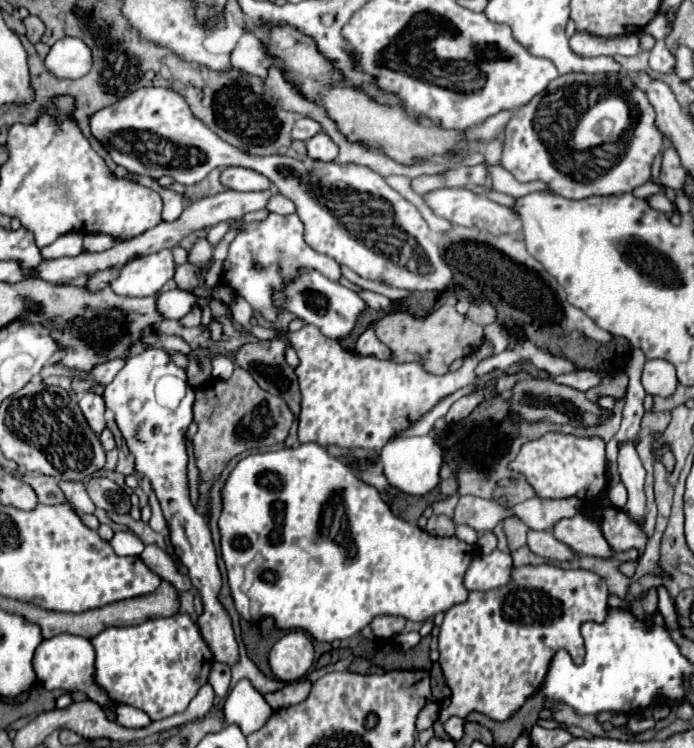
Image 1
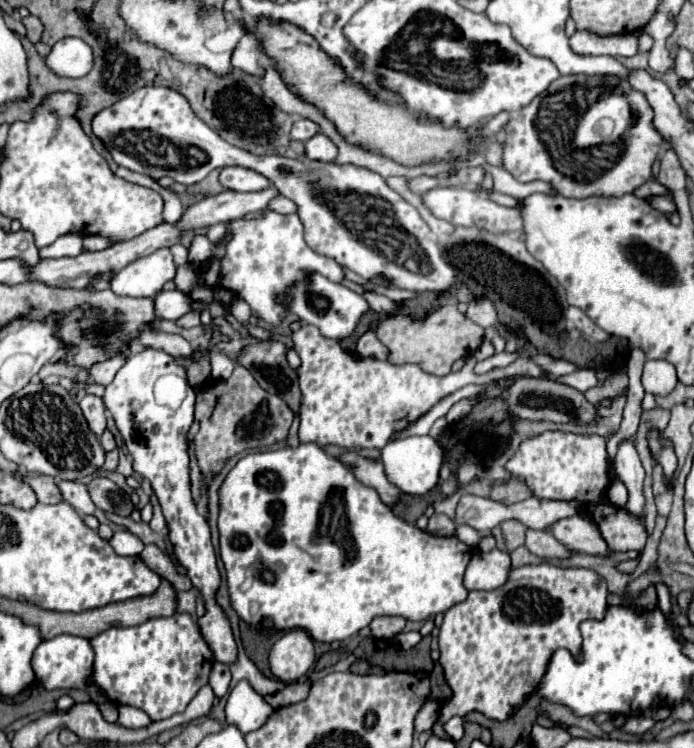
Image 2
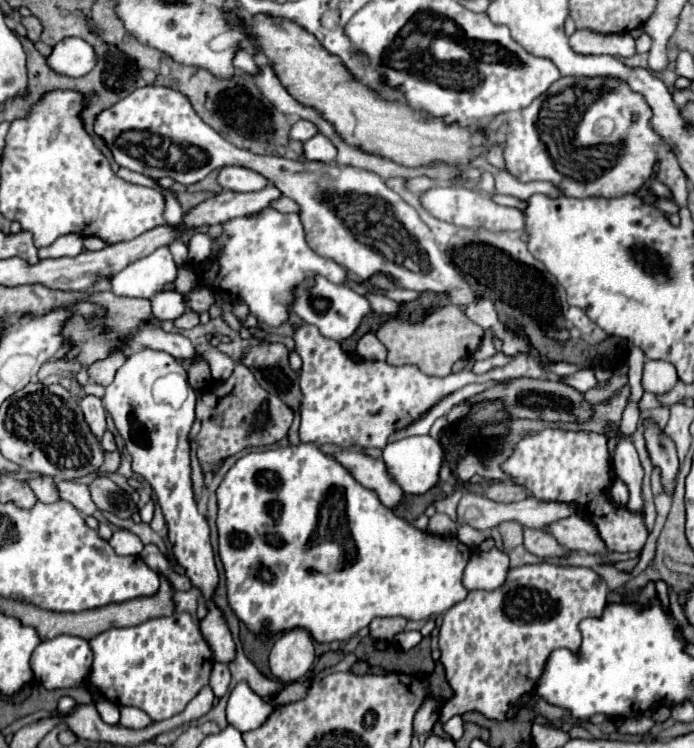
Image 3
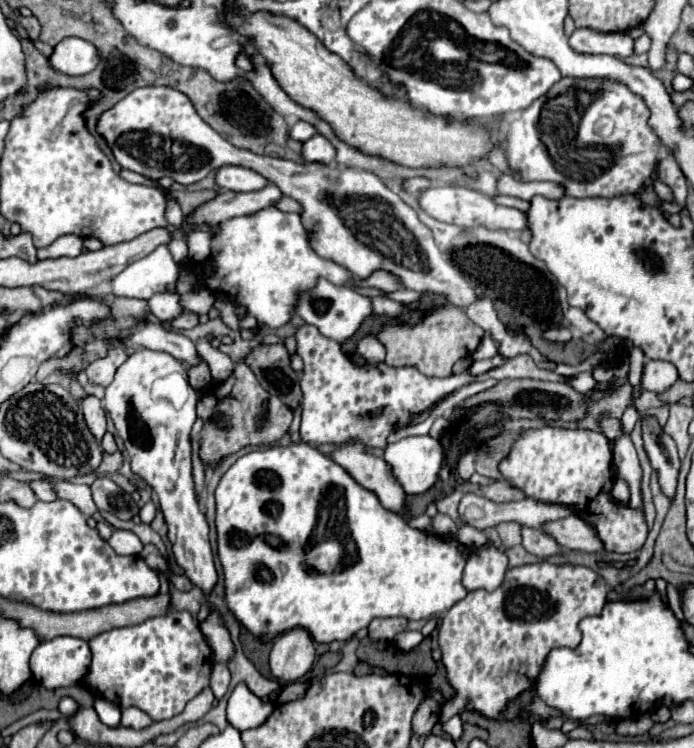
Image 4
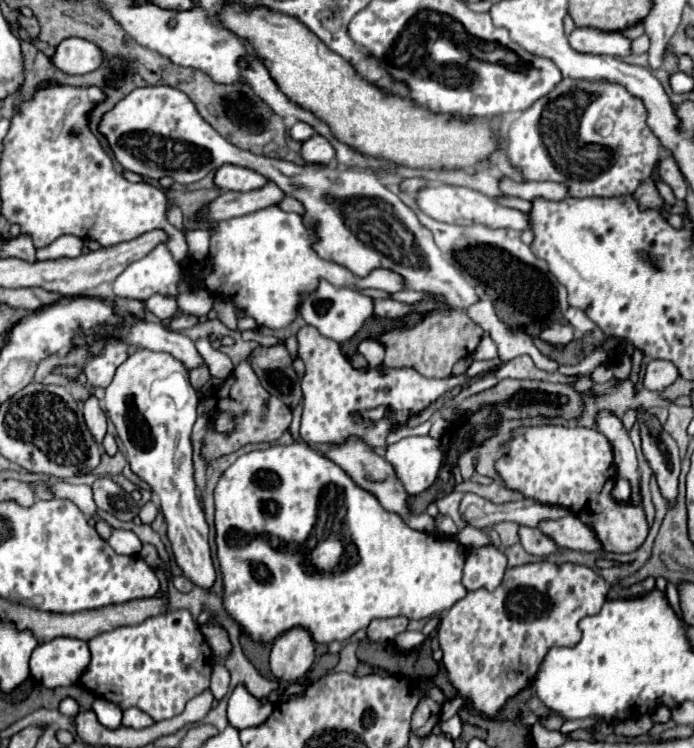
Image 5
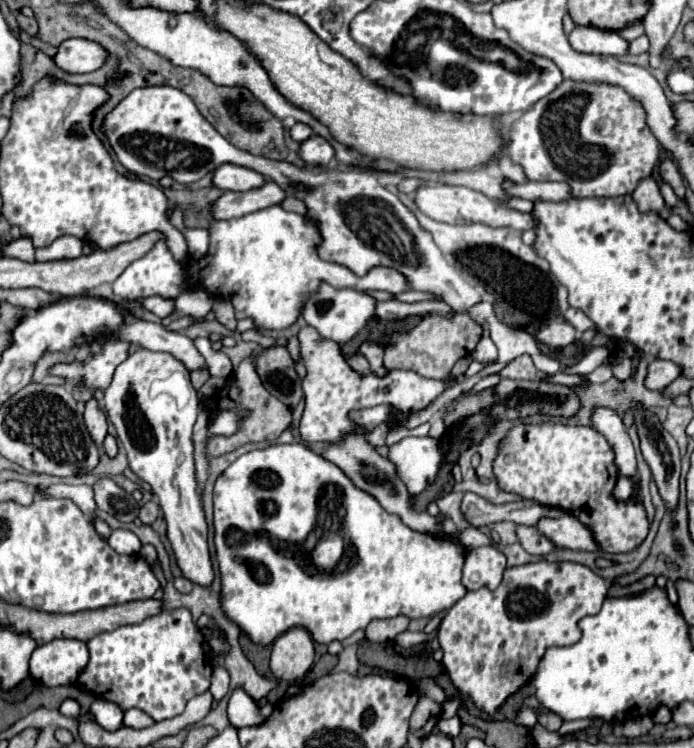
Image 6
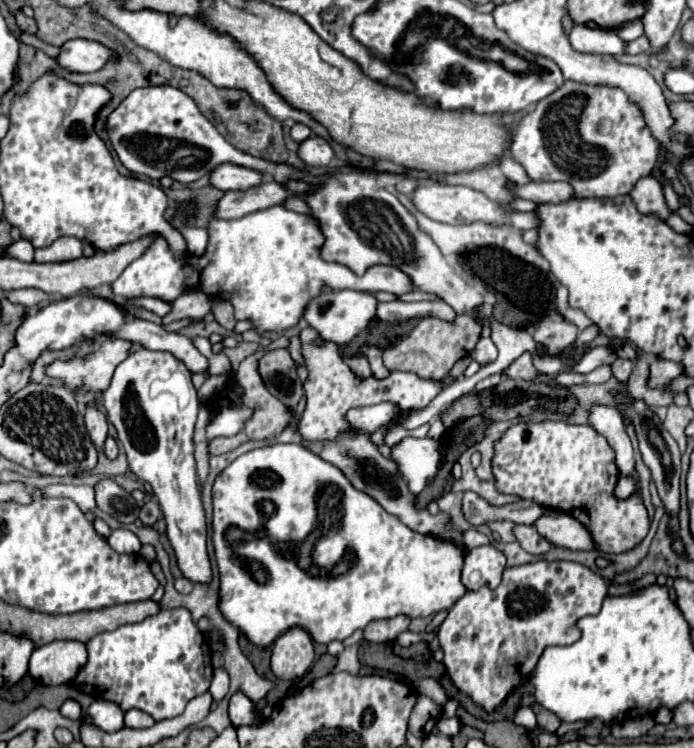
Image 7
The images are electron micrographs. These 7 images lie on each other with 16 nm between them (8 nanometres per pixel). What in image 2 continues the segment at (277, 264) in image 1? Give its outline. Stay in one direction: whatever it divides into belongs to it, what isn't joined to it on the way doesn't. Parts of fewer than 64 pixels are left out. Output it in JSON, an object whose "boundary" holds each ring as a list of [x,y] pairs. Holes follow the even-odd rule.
{"boundary":[[[266,210],[262,218],[238,218],[228,222],[226,234],[230,234],[230,240],[226,242],[226,254],[220,260],[216,288],[226,288],[236,298],[242,298],[252,308],[252,314],[270,326],[278,326],[284,320],[288,312],[286,304],[290,300],[288,292],[306,276],[322,274],[336,284],[344,280],[340,264],[312,252],[306,244],[304,226],[298,214],[278,214],[274,210]]]}

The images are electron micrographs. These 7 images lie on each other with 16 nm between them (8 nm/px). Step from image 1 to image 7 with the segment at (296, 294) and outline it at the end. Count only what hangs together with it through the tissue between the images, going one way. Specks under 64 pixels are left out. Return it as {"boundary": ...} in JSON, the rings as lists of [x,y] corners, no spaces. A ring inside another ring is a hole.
{"boundary":[[[324,290],[318,298],[312,298],[306,312],[304,312],[304,320],[328,342],[334,342],[338,346],[348,344],[354,336],[358,336],[360,332],[364,332],[370,322],[376,318],[376,296],[368,294],[368,292],[356,292],[356,290],[342,290],[342,292],[334,292],[334,290]]]}

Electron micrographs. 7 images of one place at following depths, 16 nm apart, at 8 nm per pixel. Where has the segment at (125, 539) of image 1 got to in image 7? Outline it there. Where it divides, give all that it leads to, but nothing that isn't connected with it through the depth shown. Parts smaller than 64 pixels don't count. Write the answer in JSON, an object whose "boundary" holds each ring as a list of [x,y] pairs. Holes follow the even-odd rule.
{"boundary":[[[118,528],[118,530],[112,530],[110,538],[108,538],[108,544],[120,552],[120,554],[138,554],[140,552],[140,540],[136,534],[132,534],[130,530],[126,528]]]}

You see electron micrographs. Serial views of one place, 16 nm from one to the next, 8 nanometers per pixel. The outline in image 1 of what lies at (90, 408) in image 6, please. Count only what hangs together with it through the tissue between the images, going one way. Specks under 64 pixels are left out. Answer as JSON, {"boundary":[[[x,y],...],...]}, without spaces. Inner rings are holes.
{"boundary":[[[84,394],[80,398],[80,408],[90,424],[90,428],[94,430],[94,434],[100,436],[100,432],[106,428],[106,420],[104,420],[104,400],[102,396],[96,396],[96,394]]]}

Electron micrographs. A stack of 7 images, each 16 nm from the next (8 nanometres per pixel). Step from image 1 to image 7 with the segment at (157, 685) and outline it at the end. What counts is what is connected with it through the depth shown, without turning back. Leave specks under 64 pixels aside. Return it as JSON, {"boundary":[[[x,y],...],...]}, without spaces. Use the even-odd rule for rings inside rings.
{"boundary":[[[162,608],[158,614],[136,622],[116,628],[114,632],[102,632],[96,634],[96,638],[86,642],[88,660],[76,674],[72,686],[80,692],[88,692],[94,698],[116,702],[124,712],[138,708],[142,712],[148,712],[154,720],[166,720],[180,716],[186,708],[186,704],[208,692],[210,680],[212,680],[212,662],[210,662],[210,646],[200,634],[198,626],[194,624],[192,616],[184,608]]]}

